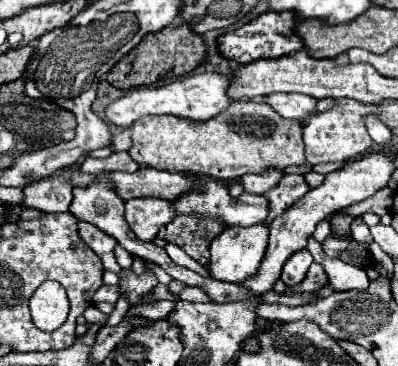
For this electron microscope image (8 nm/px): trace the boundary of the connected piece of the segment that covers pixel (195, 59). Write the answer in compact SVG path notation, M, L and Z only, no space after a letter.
M187 23L179 27L165 27L157 33L149 33L147 37L143 37L143 41L109 71L107 81L117 89L129 91L151 85L169 71L175 71L177 75L187 75L195 67L199 67L205 59L207 59L205 39L197 33L191 33L191 27Z

